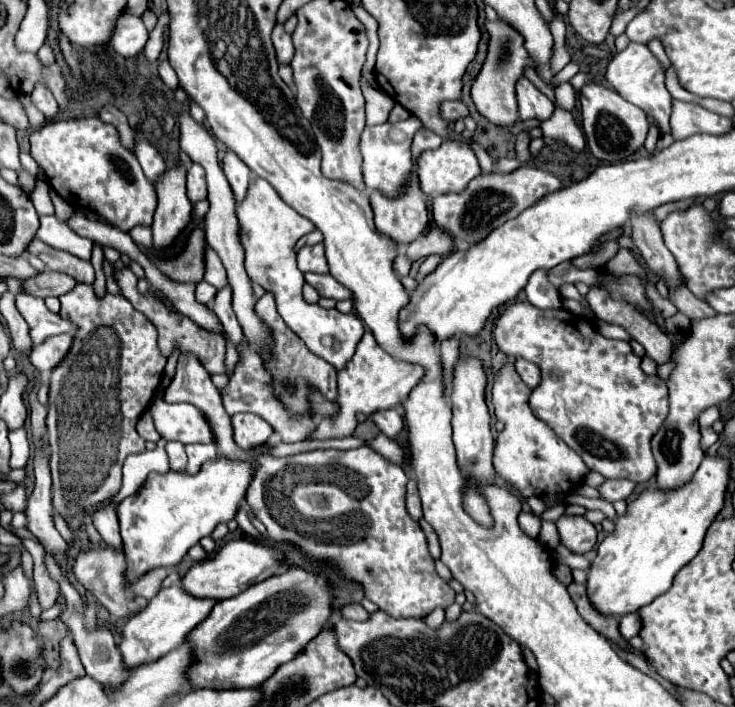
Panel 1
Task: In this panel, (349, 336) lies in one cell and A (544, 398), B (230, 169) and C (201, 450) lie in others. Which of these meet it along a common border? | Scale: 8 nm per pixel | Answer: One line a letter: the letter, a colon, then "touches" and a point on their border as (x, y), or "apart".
A: apart
B: touches (246, 191)
C: apart

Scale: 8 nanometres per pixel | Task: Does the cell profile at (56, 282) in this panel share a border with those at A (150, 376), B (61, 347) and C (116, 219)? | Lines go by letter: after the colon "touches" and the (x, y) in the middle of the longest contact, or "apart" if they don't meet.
A: touches (68, 290)
B: apart
C: apart

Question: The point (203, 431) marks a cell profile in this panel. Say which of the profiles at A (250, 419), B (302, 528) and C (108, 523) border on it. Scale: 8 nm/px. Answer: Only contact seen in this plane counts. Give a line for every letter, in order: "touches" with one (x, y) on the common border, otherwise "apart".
A: apart
B: touches (198, 411)
C: apart

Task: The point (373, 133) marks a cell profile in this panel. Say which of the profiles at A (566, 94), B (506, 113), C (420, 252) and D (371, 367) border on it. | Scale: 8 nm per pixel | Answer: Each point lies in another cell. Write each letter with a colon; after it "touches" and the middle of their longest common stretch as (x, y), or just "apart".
A: apart
B: apart
C: apart
D: apart

